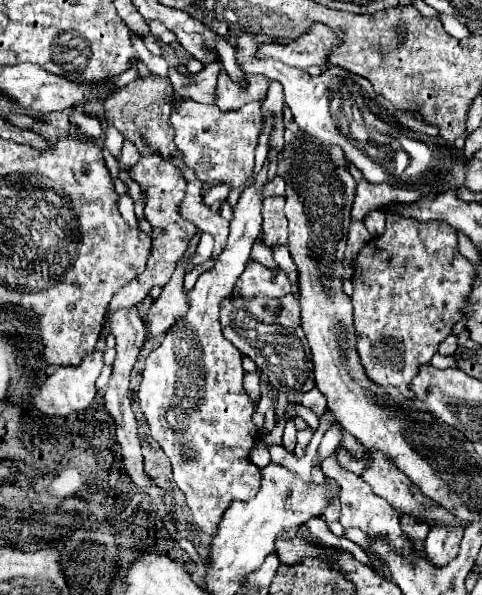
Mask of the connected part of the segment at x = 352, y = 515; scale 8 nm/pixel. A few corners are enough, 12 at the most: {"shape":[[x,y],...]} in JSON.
{"shape":[[336,462],[324,474],[340,484],[340,524],[384,534],[400,552],[414,544],[398,514],[372,488]]}

